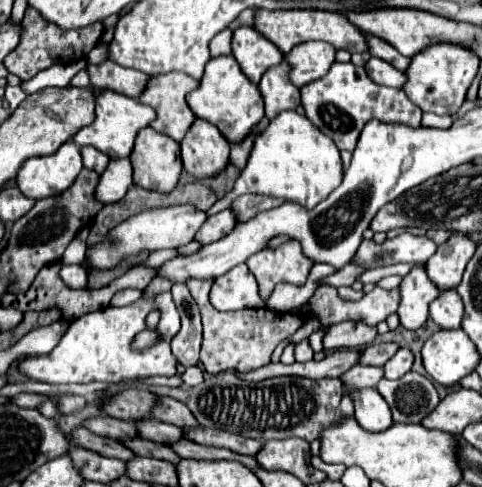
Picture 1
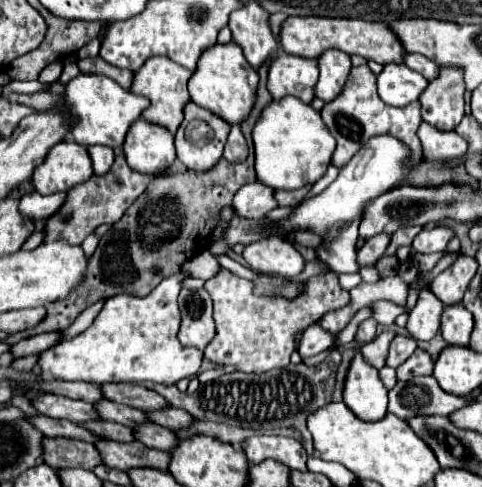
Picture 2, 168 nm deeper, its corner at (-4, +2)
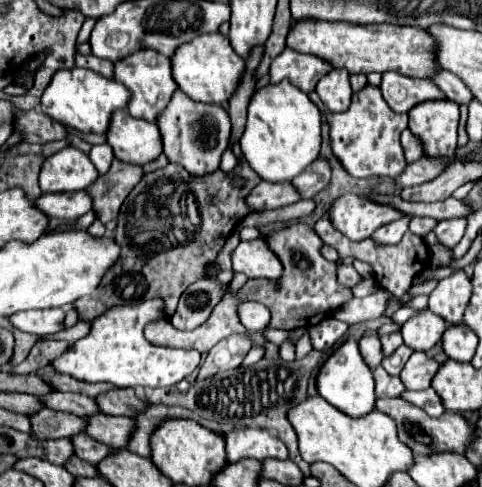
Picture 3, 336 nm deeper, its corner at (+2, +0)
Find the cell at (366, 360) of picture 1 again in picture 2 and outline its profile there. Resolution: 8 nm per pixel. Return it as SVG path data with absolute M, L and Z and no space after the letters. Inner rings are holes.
M398 335L394 341L392 341L392 345L390 345L390 353L388 353L388 361L386 361L386 365L388 367L398 367L398 365L402 365L414 351L416 351L416 341L412 339L412 337L402 337L402 335Z

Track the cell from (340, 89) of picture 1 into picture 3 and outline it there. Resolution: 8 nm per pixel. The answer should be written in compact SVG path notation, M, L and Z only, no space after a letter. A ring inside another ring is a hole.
M366 85L364 89L352 93L352 103L344 113L328 113L328 125L330 125L330 147L334 157L340 161L346 173L352 177L398 177L406 163L404 149L400 145L400 133L408 127L408 115L394 113L388 103L384 103L384 97L380 95L380 89L374 85Z

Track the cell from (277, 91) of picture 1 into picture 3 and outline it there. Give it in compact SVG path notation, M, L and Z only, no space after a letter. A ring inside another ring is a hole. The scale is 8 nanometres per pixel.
M284 49L270 65L270 83L280 83L288 79L304 93L312 93L320 77L332 69L324 59L316 59L314 55L300 55L292 49Z

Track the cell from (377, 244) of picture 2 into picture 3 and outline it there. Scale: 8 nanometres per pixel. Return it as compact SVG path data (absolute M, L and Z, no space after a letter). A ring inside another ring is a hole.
M410 215L376 229L370 239L378 245L396 245L396 243L400 243L402 235L408 231L408 223L410 223Z

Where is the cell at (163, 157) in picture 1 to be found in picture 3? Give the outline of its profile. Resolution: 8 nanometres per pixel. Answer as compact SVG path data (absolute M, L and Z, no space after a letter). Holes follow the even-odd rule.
M116 111L106 135L116 159L130 165L146 165L162 155L162 137L156 123L134 119L128 111Z

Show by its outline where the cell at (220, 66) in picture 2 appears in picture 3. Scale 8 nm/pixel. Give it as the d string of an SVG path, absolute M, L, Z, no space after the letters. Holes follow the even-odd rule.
M212 33L180 45L176 49L176 55L172 57L172 69L178 87L192 101L226 107L228 99L236 93L236 87L240 85L240 79L244 75L244 59L232 49L228 37L222 37L220 33Z

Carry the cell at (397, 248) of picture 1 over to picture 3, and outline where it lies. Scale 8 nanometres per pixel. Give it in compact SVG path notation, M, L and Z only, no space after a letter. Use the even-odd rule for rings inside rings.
M442 219L438 221L438 225L432 229L432 233L436 235L436 239L446 245L446 247L454 247L466 229L466 219Z

